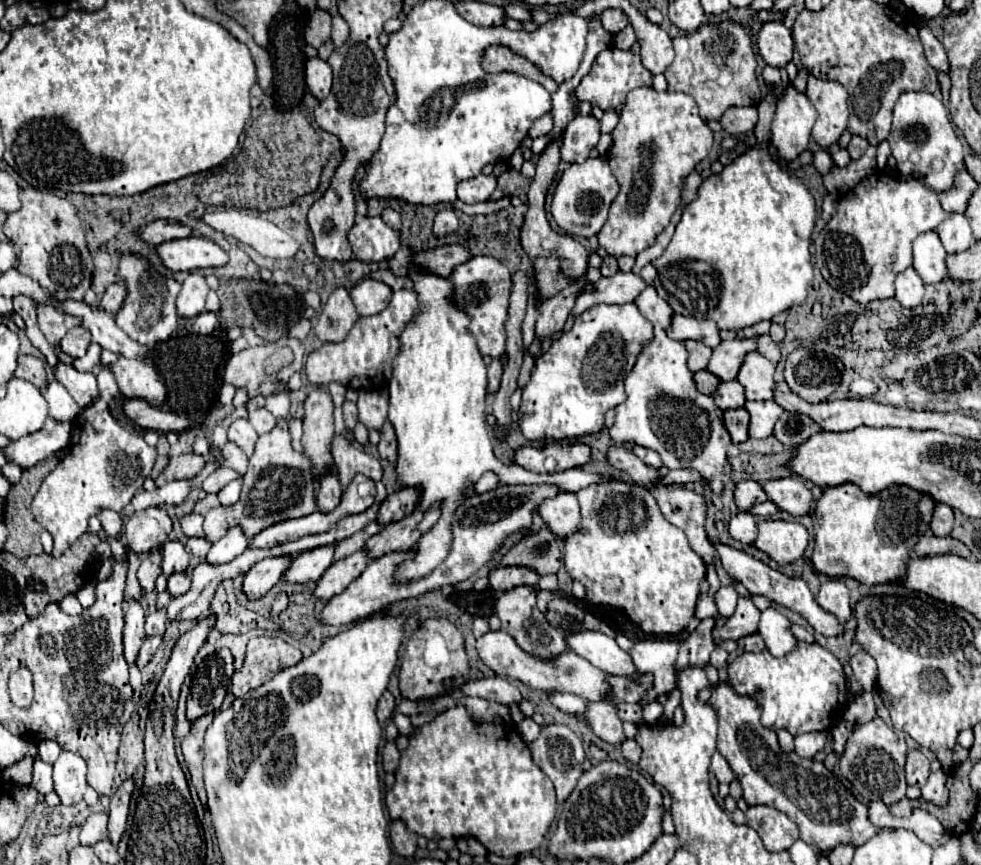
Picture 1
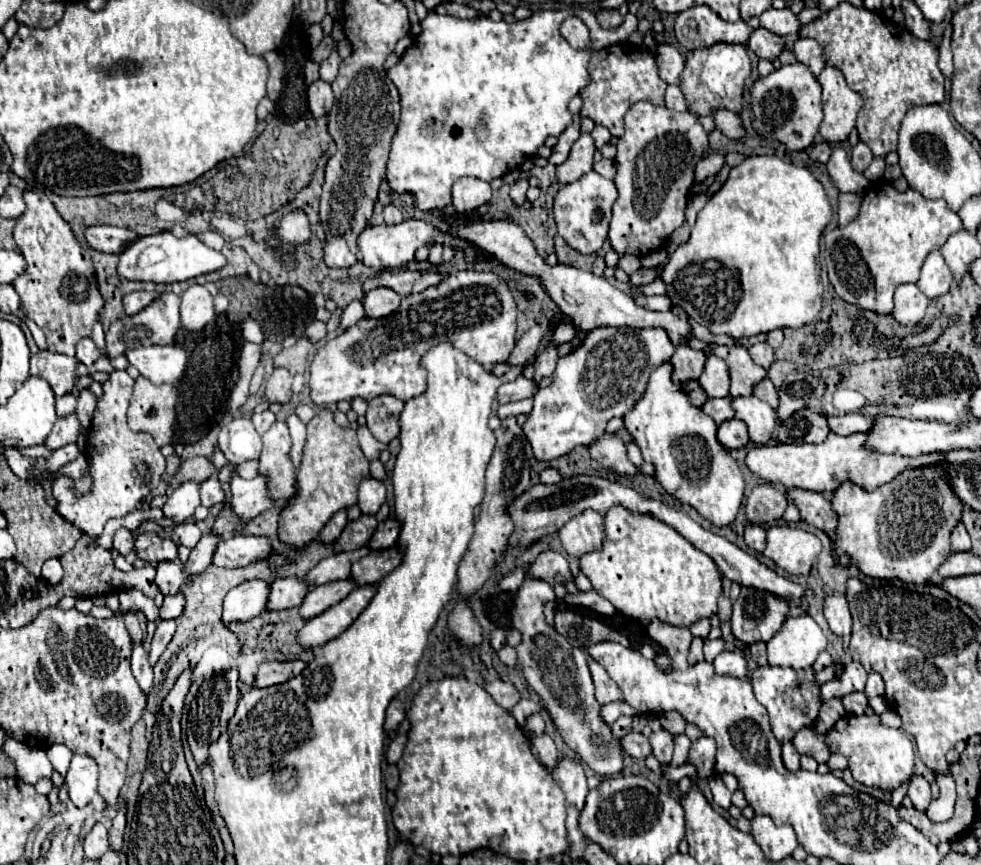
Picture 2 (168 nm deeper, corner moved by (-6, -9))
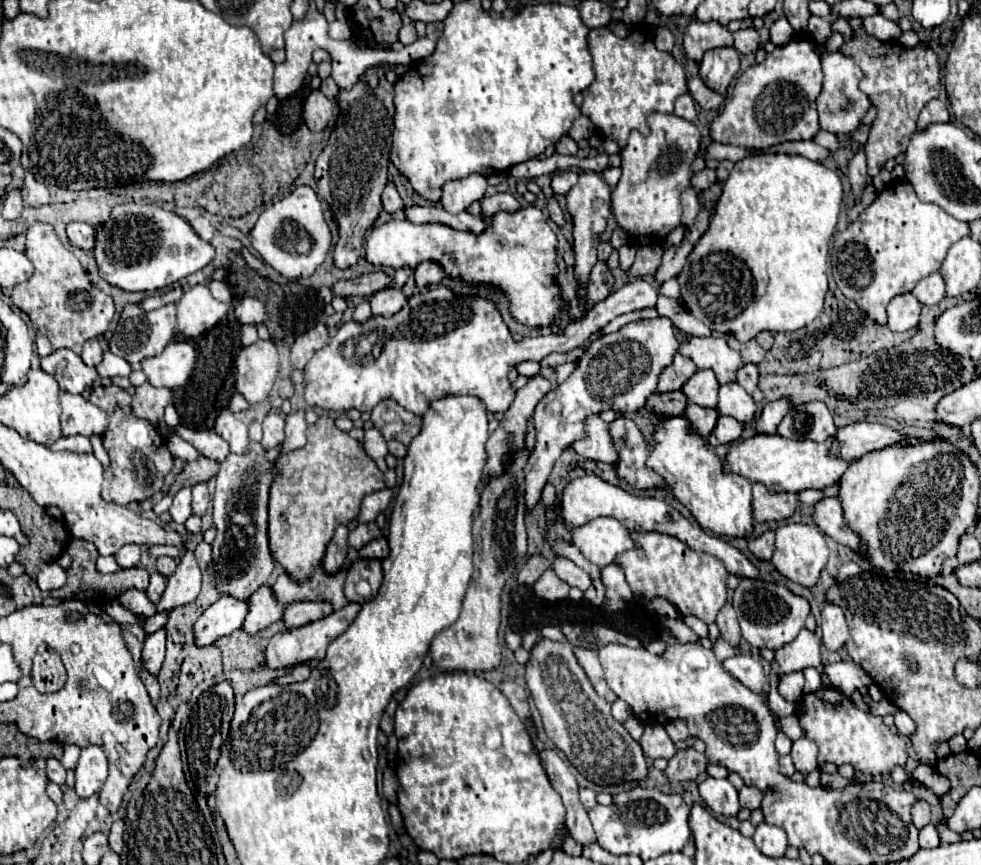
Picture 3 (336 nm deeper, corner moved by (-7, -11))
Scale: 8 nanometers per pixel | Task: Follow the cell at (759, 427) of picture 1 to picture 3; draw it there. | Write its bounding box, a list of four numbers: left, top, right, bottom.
[717,383,755,423]

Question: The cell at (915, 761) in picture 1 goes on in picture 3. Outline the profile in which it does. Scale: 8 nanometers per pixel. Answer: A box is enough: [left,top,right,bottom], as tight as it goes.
[911,801,929,829]

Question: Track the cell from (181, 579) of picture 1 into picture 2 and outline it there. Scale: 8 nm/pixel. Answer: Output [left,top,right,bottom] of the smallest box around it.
[160,593,184,619]

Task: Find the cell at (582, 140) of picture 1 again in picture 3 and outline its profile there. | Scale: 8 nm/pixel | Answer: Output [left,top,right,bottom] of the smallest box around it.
[551,171,577,195]

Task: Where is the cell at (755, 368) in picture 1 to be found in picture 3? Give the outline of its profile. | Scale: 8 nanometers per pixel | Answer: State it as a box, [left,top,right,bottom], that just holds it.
[679,337,743,385]

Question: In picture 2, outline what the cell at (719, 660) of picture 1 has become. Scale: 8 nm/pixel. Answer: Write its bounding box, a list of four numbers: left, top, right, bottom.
[714,651,748,677]

